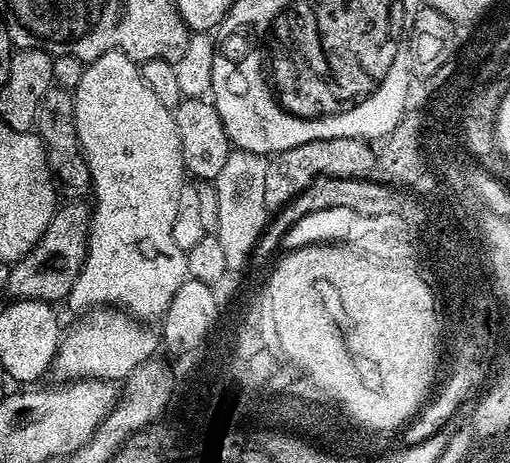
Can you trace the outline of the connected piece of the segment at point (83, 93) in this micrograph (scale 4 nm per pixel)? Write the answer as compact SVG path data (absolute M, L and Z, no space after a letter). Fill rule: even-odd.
M117 51L105 53L95 61L89 62L85 66L79 85L72 92L74 94L76 135L82 148L82 155L86 159L86 166L90 172L94 205L92 204L88 236L86 238L86 256L82 259L82 269L78 272L77 279L72 283L68 305L78 309L77 311L89 311L95 307L117 307L142 323L150 323L153 317L156 317L156 319L165 318L171 312L169 304L172 302L172 297L176 294L177 289L183 286L183 281L188 277L183 246L180 247L174 242L174 224L178 221L178 200L182 197L182 177L187 176L186 168L182 162L182 152L180 151L180 135L176 135L174 114L164 107L164 103L160 103L160 99L156 99L156 95L152 95L148 83L144 83L142 78L139 62Z

